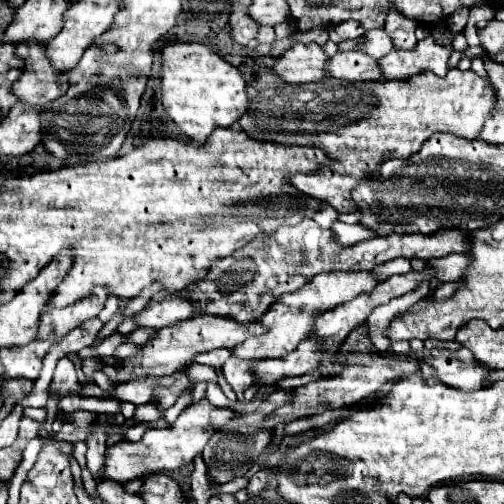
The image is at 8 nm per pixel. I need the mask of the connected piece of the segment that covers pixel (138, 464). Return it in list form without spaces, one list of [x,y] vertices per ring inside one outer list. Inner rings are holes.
[[[201,399],[199,403],[189,405],[175,421],[173,427],[165,427],[165,429],[147,429],[145,435],[139,441],[119,441],[115,445],[111,445],[107,449],[105,455],[105,465],[101,471],[101,479],[111,479],[117,483],[125,483],[137,477],[145,477],[145,475],[153,475],[153,473],[163,473],[163,471],[173,471],[179,467],[185,467],[193,461],[195,455],[199,455],[203,451],[203,447],[207,445],[209,437],[215,433],[215,429],[223,423],[227,423],[231,419],[231,415],[223,415],[221,413],[213,413],[211,411],[211,403],[207,399]]]

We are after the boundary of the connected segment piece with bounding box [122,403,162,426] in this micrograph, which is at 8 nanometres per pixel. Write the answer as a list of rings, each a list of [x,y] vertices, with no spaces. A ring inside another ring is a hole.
[[[153,403],[136,407],[132,418],[125,420],[123,426],[134,426],[144,422],[154,421],[161,417],[162,411]]]

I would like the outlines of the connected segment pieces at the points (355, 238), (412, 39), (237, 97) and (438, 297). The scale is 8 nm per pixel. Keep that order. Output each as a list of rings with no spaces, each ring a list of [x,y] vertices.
[[[337,221],[331,231],[335,231],[335,235],[339,235],[339,241],[341,243],[359,243],[359,239],[371,239],[371,237],[377,237],[377,233],[373,229],[367,229],[363,225],[347,225],[347,223],[341,223]]]
[[[389,11],[383,29],[391,37],[395,49],[413,49],[417,45],[417,25],[419,23],[415,23],[413,19],[403,19],[403,15],[395,15],[395,11]]]
[[[177,43],[161,49],[161,103],[167,115],[181,127],[181,131],[197,141],[205,143],[217,127],[229,127],[239,121],[239,115],[247,111],[245,79],[223,57],[215,55],[209,47],[199,43]]]
[[[455,281],[455,283],[441,283],[439,287],[433,289],[433,299],[435,301],[443,301],[449,295],[453,295],[457,289],[459,289],[459,281]]]

